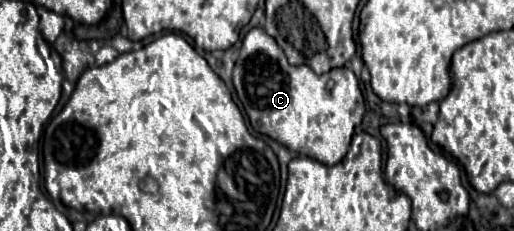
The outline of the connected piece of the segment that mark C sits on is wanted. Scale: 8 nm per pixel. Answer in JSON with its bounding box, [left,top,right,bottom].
[234,27,364,165]

